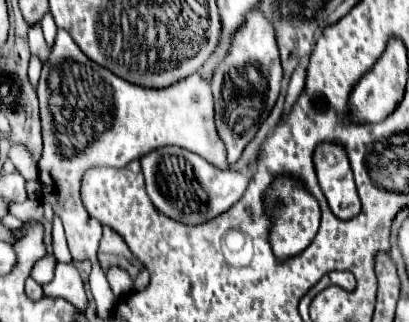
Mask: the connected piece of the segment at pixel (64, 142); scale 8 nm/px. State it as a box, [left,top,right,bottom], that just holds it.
[38,28,230,262]

